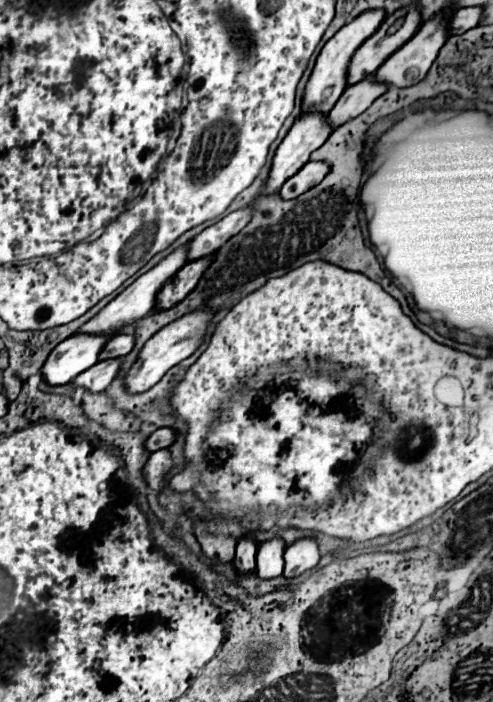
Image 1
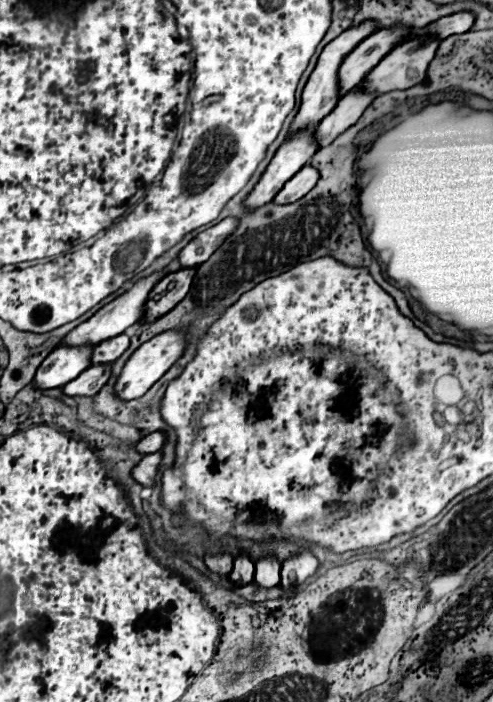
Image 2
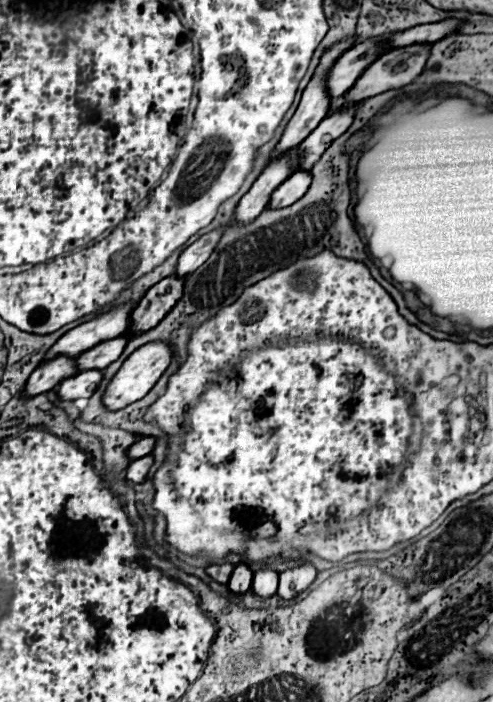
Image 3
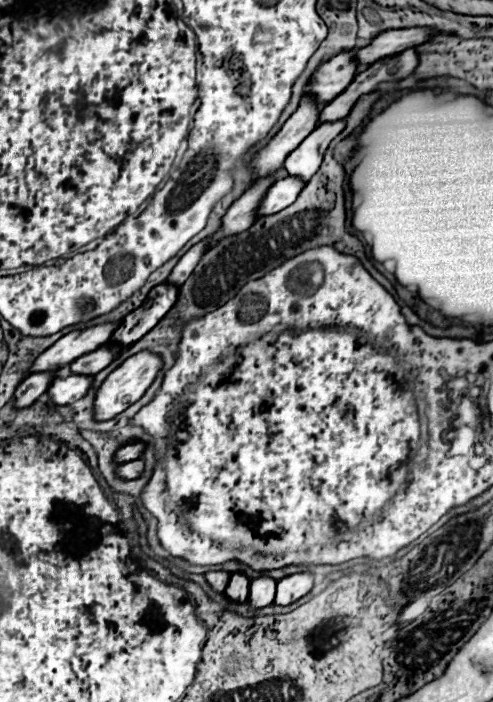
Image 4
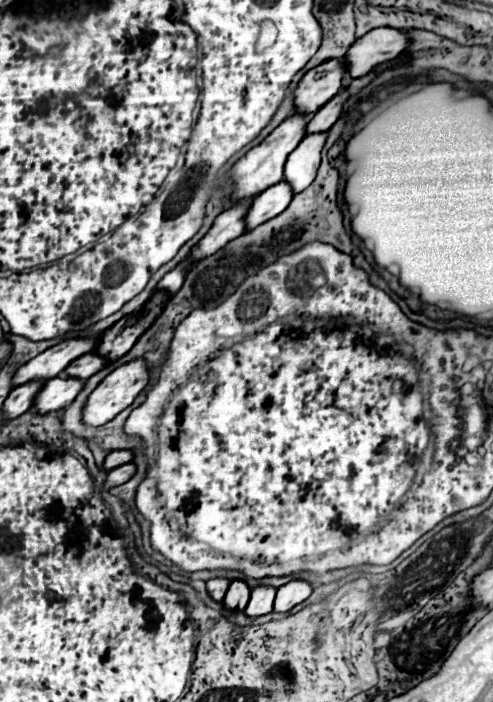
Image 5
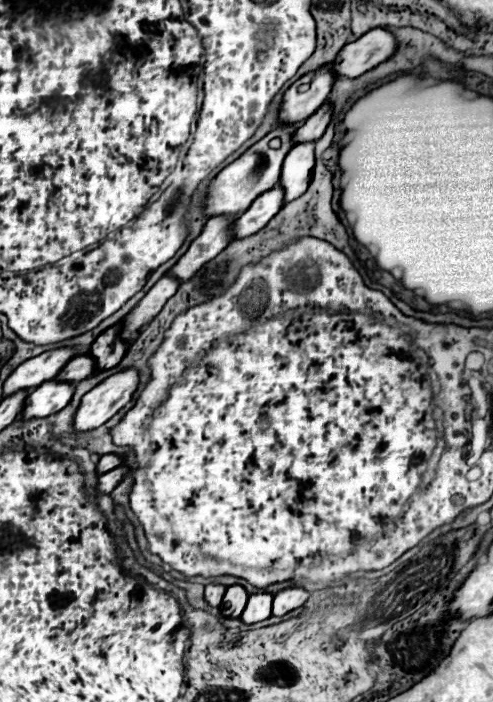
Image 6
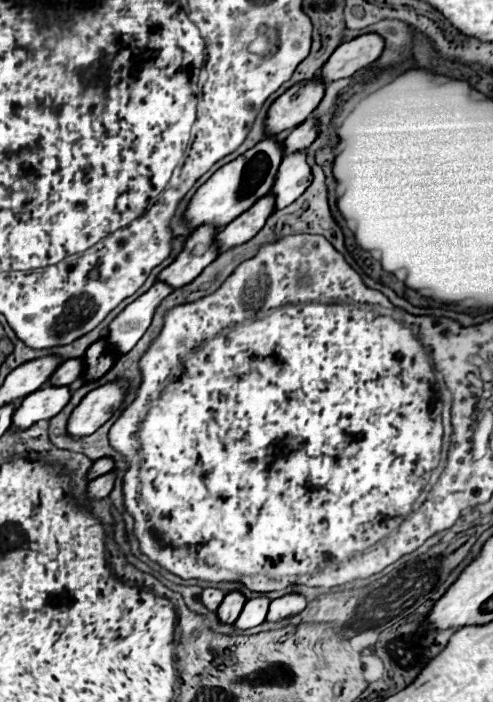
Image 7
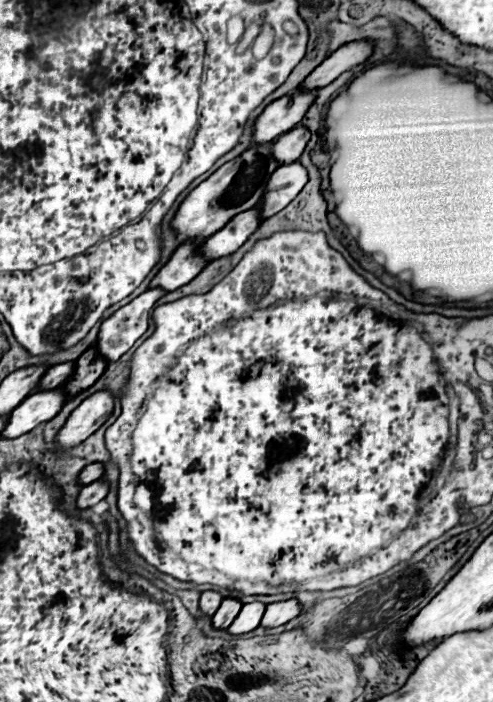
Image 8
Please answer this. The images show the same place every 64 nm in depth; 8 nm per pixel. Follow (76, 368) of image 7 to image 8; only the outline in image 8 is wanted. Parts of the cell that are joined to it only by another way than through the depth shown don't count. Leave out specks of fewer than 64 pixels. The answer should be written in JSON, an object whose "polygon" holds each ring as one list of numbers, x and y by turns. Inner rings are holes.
{"polygon":[[64,362,64,364,60,364,60,366,52,366,52,368,44,374,44,378,40,380,38,390,52,390,52,388,64,386,64,384,72,378,74,368,76,368,76,362]]}

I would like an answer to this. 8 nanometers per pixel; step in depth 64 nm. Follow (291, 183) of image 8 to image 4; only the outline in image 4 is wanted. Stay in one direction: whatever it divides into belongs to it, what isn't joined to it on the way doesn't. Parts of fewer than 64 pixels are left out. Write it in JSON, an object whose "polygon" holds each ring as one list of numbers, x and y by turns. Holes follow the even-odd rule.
{"polygon":[[346,120,326,122,320,124,308,138,304,138,304,142,292,154,288,154,284,162,284,170,288,172,288,176,298,176,304,182,308,182,322,164,324,150,344,130,344,126]]}

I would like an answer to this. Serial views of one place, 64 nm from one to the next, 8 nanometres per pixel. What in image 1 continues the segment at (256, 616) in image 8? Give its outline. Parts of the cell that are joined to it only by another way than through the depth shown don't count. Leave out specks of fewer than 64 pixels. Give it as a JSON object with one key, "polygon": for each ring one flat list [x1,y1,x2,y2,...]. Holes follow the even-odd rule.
{"polygon":[[280,536,270,538,258,548,256,572,260,578,276,578,284,570,284,540]]}

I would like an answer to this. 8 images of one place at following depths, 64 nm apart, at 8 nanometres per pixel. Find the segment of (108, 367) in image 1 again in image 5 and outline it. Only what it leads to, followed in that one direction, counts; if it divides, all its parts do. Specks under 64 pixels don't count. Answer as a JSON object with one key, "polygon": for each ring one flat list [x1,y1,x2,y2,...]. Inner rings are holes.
{"polygon":[[50,378,48,382,44,382,42,390,34,398,34,408,38,414,66,408,76,400,82,388,84,388,84,382,76,382,76,378,66,378,66,380]]}

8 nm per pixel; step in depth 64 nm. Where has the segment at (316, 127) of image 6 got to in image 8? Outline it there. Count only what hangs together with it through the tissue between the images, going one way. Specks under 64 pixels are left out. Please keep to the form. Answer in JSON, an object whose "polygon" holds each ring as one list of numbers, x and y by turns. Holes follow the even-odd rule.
{"polygon":[[296,126,294,130,290,130,284,136,280,136,280,140,272,144,272,154,278,160,278,164,298,160,300,154,304,152,306,144,310,142,310,136,312,136,310,130,304,128,304,126]]}

